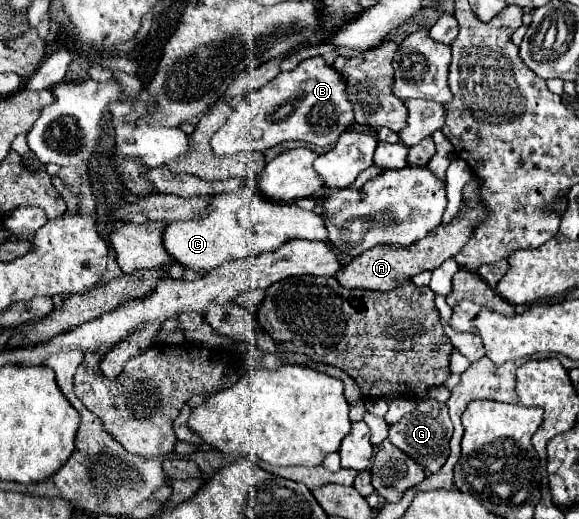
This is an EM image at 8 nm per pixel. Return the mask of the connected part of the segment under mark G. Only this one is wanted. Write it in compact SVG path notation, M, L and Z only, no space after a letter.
M420 400L416 410L406 414L400 422L390 426L390 442L412 456L426 472L438 472L450 454L450 436L452 436L452 422L448 416L446 404L436 400Z

